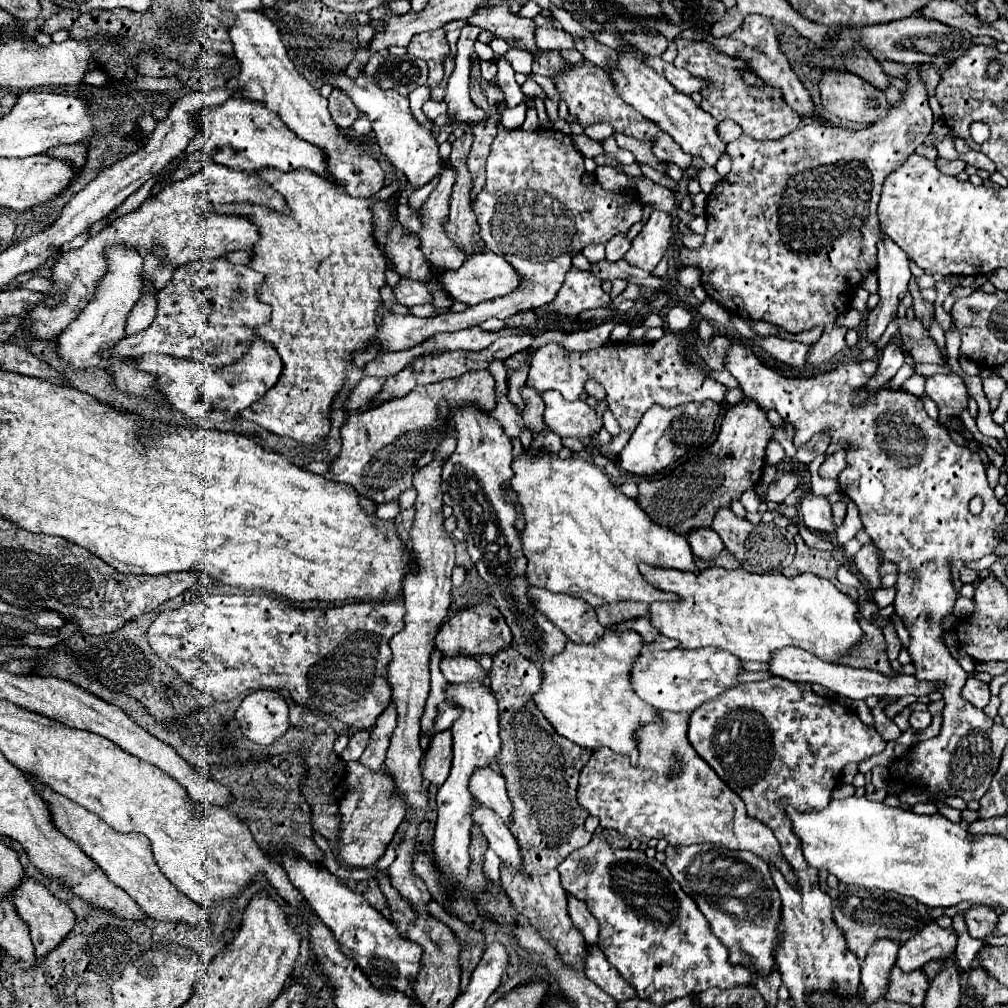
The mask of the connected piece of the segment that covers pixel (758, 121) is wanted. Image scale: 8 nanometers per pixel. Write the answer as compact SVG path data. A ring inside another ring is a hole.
M680 36L674 38L674 42L678 48L678 56L676 56L674 64L678 68L686 68L690 74L710 82L708 88L700 90L700 94L702 94L700 106L702 106L702 110L712 114L718 122L734 120L742 128L744 134L748 134L756 140L778 140L800 126L800 122L802 122L800 114L784 102L778 88L768 86L768 84L756 88L742 80L740 72L748 70L746 62L742 58L722 54L722 52L714 50L708 42L690 42Z

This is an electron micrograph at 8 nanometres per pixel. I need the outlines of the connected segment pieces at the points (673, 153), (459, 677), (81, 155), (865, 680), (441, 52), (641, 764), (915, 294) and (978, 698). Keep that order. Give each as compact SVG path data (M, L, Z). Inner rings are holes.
M582 60L578 64L570 64L570 62L566 62L566 64L568 64L568 68L560 74L556 74L552 80L556 84L560 98L568 102L570 114L576 116L582 126L588 126L594 122L608 122L616 132L622 132L626 136L632 136L632 138L638 138L644 142L646 140L652 142L652 152L658 160L674 162L680 168L688 168L692 164L692 156L684 154L680 150L680 146L676 146L676 142L672 142L672 138L668 138L668 134L664 134L664 130L660 130L654 122L648 122L632 106L628 106L624 100L620 100L620 96L616 96L614 86L604 68L600 68L588 60Z
M454 656L454 658L442 658L440 670L448 682L468 682L472 678L488 680L488 674L482 670L482 666L468 658L468 656Z
M58 146L56 150L50 150L48 154L52 154L54 158L70 158L70 162L82 170L84 162L86 162L86 148L84 146Z
M782 648L782 650L776 650L770 660L768 660L768 672L772 676L780 676L780 678L786 678L790 682L804 682L804 684L820 684L820 686L826 686L830 688L832 692L840 694L840 696L846 696L850 700L864 700L868 696L894 696L894 698L900 698L900 696L906 696L906 694L914 694L914 696L928 696L930 692L936 690L936 686L928 686L928 682L920 682L916 680L914 676L906 676L906 674L896 674L892 678L884 676L884 674L878 674L874 670L866 670L866 668L852 668L852 666L840 666L840 664L830 664L830 662L824 662L800 648Z
M442 28L436 32L428 32L428 34L416 34L408 44L408 52L426 60L430 68L430 76L426 82L428 88L436 86L444 78L446 50L448 50L448 42L446 42L446 32Z
M658 710L660 720L648 722L644 726L636 728L636 746L640 752L638 766L632 766L628 756L612 754L606 748L594 750L590 760L584 764L580 772L578 782L578 804L590 814L600 820L600 828L604 830L616 830L626 840L640 840L648 842L652 838L666 840L672 846L690 846L690 844L702 844L702 842L716 842L724 844L734 850L750 850L760 854L766 862L772 862L778 866L778 870L788 878L788 882L796 882L796 876L792 876L792 868L788 868L788 862L784 862L784 856L780 854L780 844L774 838L772 830L758 822L756 818L750 818L744 810L744 802L740 796L736 796L718 776L716 772L696 754L692 748L686 732L688 732L688 718L690 714L680 712L662 712Z
M912 276L910 282L908 282L908 292L912 296L915 317L919 319L924 327L929 328L932 324L932 318L934 317L934 305L933 303L927 302L921 296L921 290L916 284L916 278Z
M970 676L970 678L966 680L966 684L964 684L962 696L964 696L968 702L972 702L976 708L984 708L984 706L988 704L988 700L990 700L990 688L988 688L988 684L984 684L984 682L980 682L978 678Z

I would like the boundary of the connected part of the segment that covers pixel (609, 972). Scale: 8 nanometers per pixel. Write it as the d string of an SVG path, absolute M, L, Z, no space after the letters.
M586 946L584 972L596 986L600 986L604 992L612 994L612 998L618 1002L636 996L632 986L628 986L624 982L624 978L620 978L620 974L616 974L616 968L608 964L608 960L604 958L604 952L598 946Z

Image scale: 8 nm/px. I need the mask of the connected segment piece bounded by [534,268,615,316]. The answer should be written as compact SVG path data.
M572 268L568 272L568 278L564 286L560 288L560 294L556 296L550 306L544 306L544 310L534 310L538 316L548 312L558 312L566 316L578 316L582 310L605 308L614 310L608 293L604 294L602 286L594 284L596 280L590 276L590 272L582 272Z

